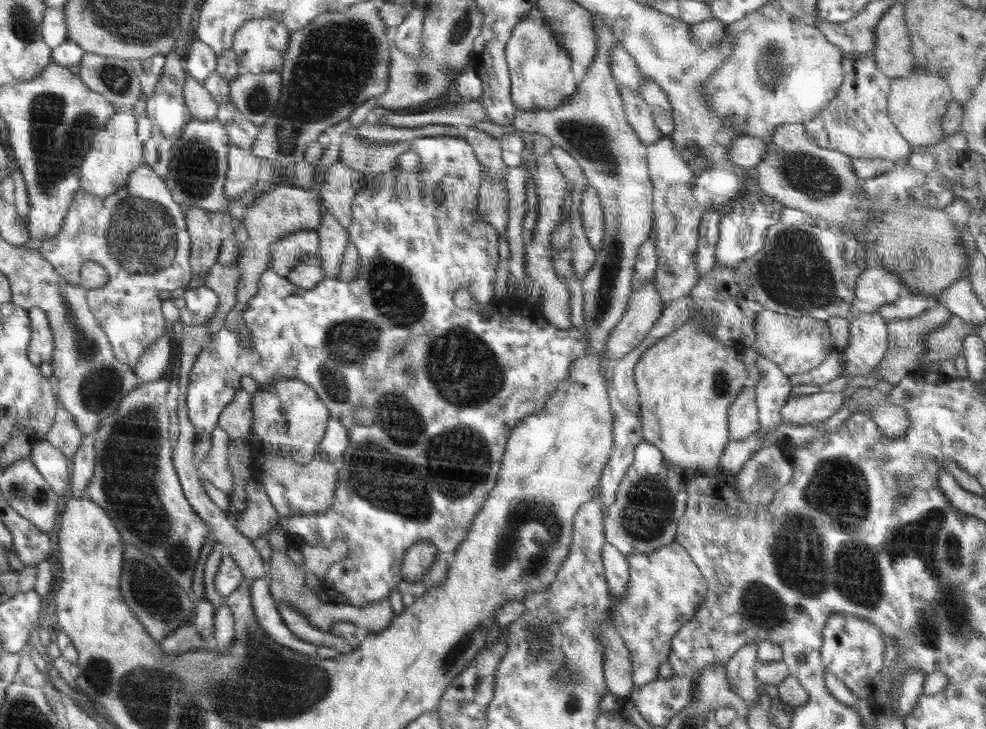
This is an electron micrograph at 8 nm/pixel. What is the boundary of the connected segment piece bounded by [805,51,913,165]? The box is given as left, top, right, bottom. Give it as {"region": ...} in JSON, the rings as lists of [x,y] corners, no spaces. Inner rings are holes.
{"region":[[[871,51],[860,55],[845,52],[841,70],[844,82],[836,96],[805,124],[810,139],[818,146],[840,151],[852,158],[883,158],[898,165],[905,164],[913,148],[887,115],[891,78],[877,67]]]}

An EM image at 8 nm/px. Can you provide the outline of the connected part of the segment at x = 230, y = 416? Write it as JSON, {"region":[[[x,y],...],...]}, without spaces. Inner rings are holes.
{"region":[[[239,388],[233,401],[219,415],[218,427],[227,433],[230,440],[252,438],[252,395]]]}

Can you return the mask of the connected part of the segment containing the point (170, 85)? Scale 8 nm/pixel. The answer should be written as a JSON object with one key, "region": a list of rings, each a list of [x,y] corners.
{"region":[[[174,52],[168,53],[165,55],[163,70],[156,89],[147,98],[146,112],[152,123],[152,132],[150,138],[143,143],[143,162],[164,178],[169,171],[172,145],[181,137],[183,128],[192,118],[183,97],[184,80],[187,75],[182,67],[182,60]]]}

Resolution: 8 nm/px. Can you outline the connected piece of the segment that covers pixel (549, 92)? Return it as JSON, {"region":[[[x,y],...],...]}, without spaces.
{"region":[[[536,6],[514,27],[505,46],[505,57],[512,88],[511,101],[516,109],[554,110],[576,92],[578,81],[572,76],[568,53],[555,41],[544,15]]]}

